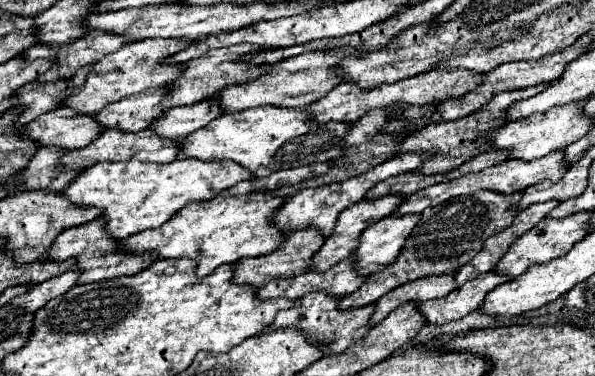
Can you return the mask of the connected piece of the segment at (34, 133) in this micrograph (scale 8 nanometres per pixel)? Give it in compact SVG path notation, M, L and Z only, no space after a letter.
M68 107L44 113L22 131L24 137L40 143L42 147L56 145L64 149L80 149L94 141L98 133L102 133L102 129L98 129L98 121L94 121L92 115L82 115Z

